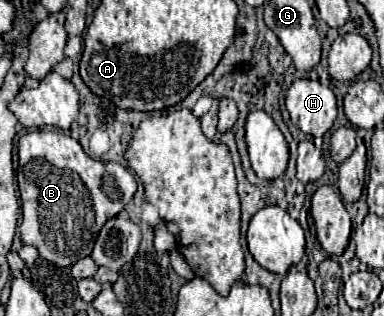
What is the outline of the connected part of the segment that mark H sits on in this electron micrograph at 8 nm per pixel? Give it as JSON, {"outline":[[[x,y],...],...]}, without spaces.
{"outline":[[[319,64],[310,71],[307,78],[294,80],[286,94],[286,108],[290,112],[290,122],[298,126],[304,134],[314,136],[316,140],[320,140],[332,128],[338,114],[338,104],[330,87],[331,78],[327,67],[328,64]]]}

